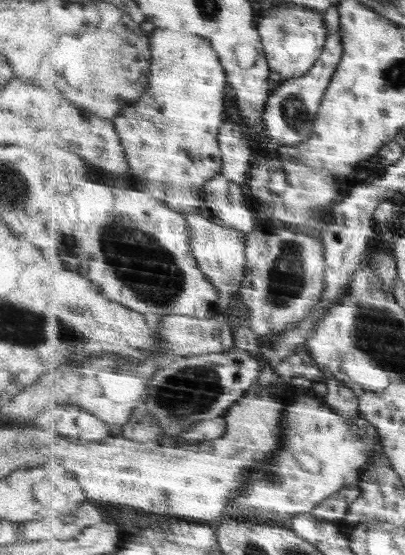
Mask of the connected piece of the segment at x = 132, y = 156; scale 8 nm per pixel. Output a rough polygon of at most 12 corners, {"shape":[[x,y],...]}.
{"shape":[[153,34],[151,86],[114,119],[138,181],[184,214],[223,173],[227,72]]}

